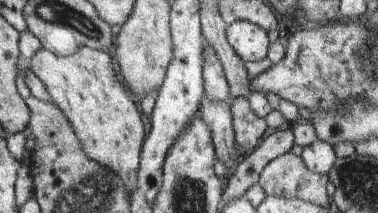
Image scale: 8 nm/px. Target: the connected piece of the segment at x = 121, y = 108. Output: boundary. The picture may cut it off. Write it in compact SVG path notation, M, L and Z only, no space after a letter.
M81 47L69 56L39 49L30 59L29 68L45 84L53 102L66 114L84 153L95 162L115 171L128 194L136 189L140 152L145 138L139 102L113 69L107 52Z

